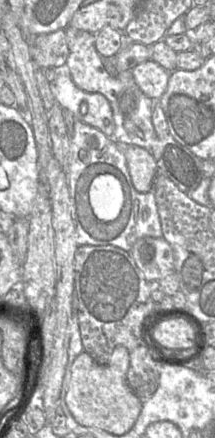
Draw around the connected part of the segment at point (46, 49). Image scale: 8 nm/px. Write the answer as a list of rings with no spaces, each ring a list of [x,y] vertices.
[[[65,29],[33,36],[28,41],[31,56],[38,68],[64,67],[70,53]]]

